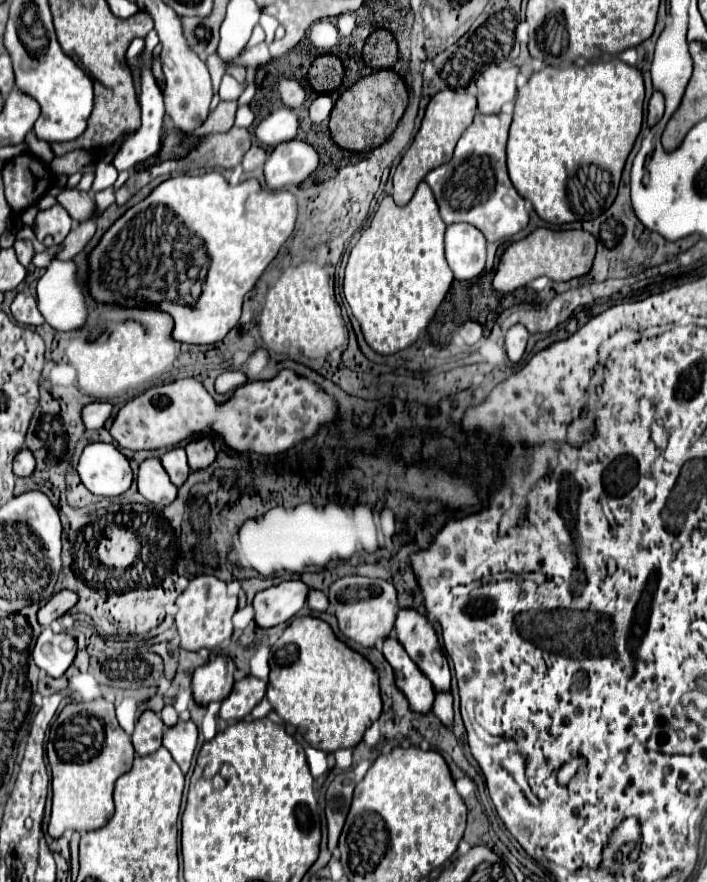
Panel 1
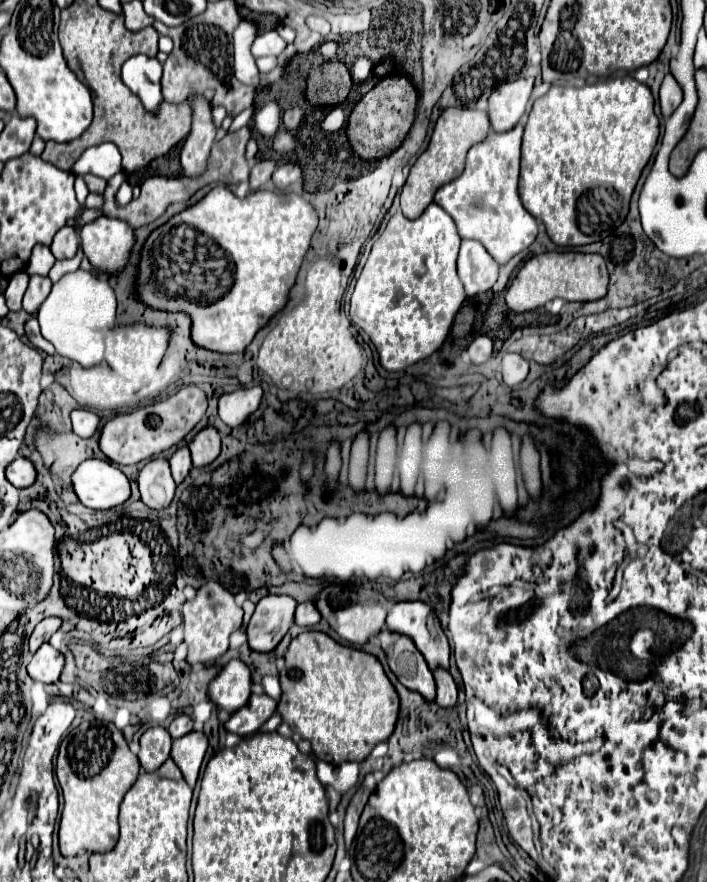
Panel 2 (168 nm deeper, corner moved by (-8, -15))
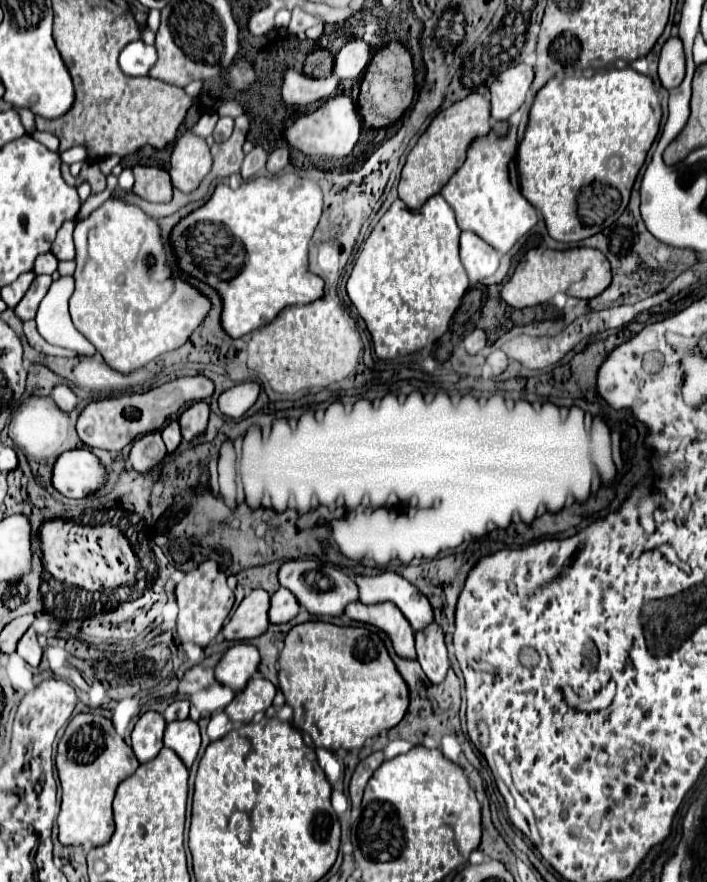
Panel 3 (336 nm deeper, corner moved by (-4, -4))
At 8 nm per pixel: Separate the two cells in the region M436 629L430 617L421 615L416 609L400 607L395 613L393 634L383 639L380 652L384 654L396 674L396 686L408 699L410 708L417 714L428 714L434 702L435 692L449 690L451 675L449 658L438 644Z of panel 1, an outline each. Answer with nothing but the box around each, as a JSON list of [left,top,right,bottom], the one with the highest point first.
[[393,606,451,692],[380,634,435,714]]

